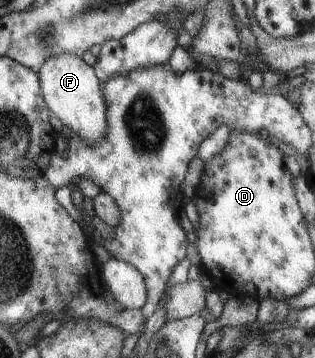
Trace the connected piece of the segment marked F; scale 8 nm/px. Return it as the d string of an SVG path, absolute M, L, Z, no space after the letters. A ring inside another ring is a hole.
M59 52L49 54L39 66L37 74L42 98L52 115L80 140L96 145L106 134L106 100L93 67L85 64L77 54Z

